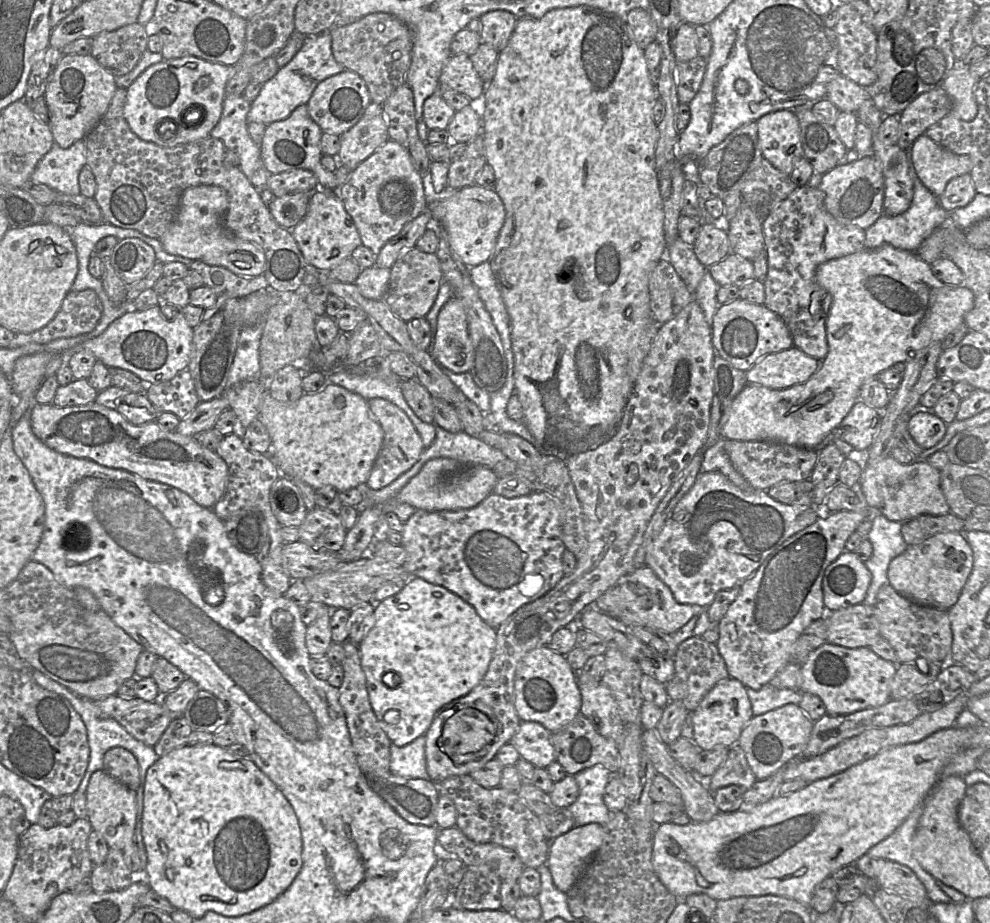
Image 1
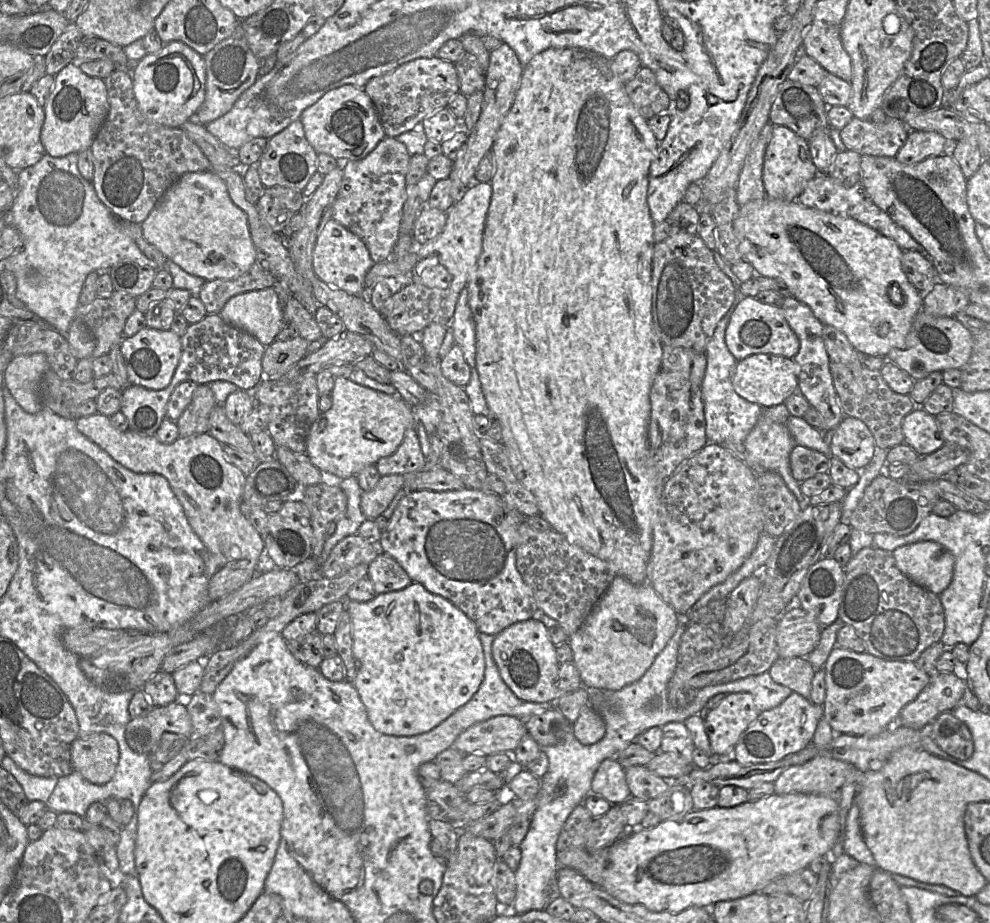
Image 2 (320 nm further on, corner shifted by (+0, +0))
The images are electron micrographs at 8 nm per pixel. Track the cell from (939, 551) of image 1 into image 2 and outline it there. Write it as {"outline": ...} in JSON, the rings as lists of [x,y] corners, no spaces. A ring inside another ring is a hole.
{"outline":[[[922,541],[892,551],[898,569],[912,582],[940,595],[951,583],[955,559],[940,544]]]}

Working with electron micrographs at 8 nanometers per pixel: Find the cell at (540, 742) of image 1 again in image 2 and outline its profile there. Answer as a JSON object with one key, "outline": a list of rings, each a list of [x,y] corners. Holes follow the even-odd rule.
{"outline":[[[501,715],[472,725],[456,738],[452,747],[465,755],[512,754],[526,735],[524,720]]]}

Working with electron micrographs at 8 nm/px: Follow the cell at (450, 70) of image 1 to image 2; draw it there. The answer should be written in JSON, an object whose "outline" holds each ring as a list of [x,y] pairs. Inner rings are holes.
{"outline":[[[438,57],[417,58],[393,71],[374,77],[363,90],[371,99],[387,137],[412,130],[424,118],[446,107],[460,91],[455,65]]]}

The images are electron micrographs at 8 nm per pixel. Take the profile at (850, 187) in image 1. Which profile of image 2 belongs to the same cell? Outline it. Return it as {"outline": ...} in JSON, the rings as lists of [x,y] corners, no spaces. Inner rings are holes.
{"outline":[[[912,130],[895,158],[905,165],[915,164],[948,152],[953,142],[938,132]]]}

